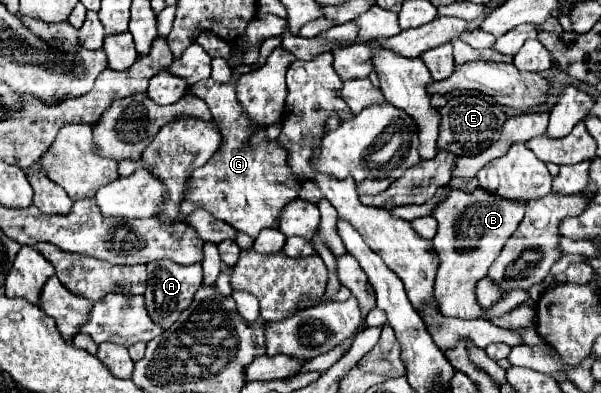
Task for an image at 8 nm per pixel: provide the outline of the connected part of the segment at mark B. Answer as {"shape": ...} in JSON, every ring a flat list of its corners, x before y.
{"shape":[[477,188,473,194,463,190,449,190,447,198,435,208,435,220,439,222,437,236,433,238,435,250,441,258,437,280,435,280,435,298,443,316,455,318,481,318,483,308,475,298,475,286,487,276,489,266,499,256,505,242,511,238,519,226,525,212,525,204,503,200,495,194,483,192]]}

